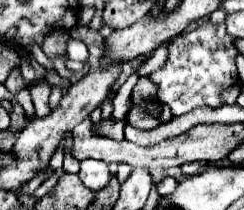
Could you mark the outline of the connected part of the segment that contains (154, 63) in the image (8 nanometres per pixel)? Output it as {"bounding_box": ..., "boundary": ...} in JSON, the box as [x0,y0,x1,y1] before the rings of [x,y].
{"bounding_box":[139,39,173,76],"boundary":[[[173,39],[168,40],[167,42],[163,42],[163,46],[157,46],[157,50],[151,54],[151,58],[145,62],[145,64],[141,64],[139,66],[139,76],[149,76],[149,74],[153,74],[153,72],[157,72],[159,68],[163,68],[163,64],[165,64],[165,60],[167,60],[167,56],[169,56],[169,44]]]}

